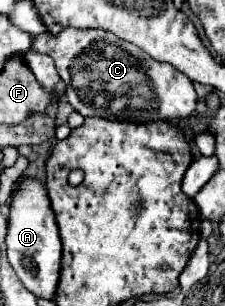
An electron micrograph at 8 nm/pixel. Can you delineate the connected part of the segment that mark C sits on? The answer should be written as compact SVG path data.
M67 27L57 35L37 35L33 39L31 51L45 53L53 57L59 77L67 83L67 101L71 107L83 117L103 117L111 121L127 121L127 123L151 123L151 121L179 121L185 117L197 117L197 93L193 89L193 81L177 71L169 63L159 63L151 59L143 49L133 43L127 43L113 33L101 29L73 29Z

